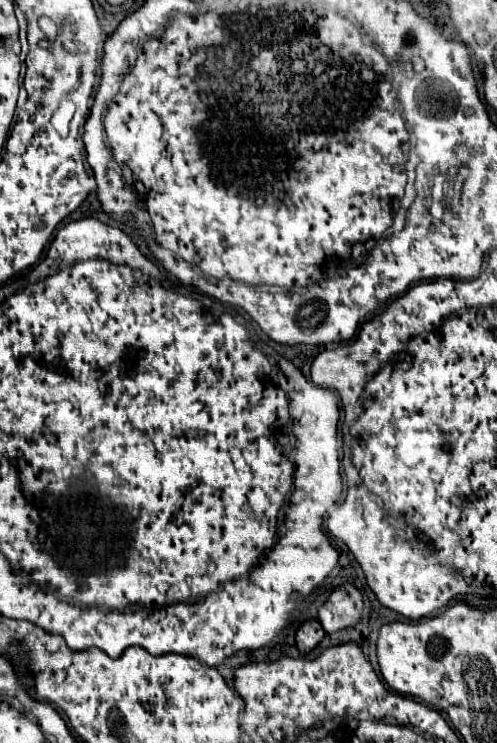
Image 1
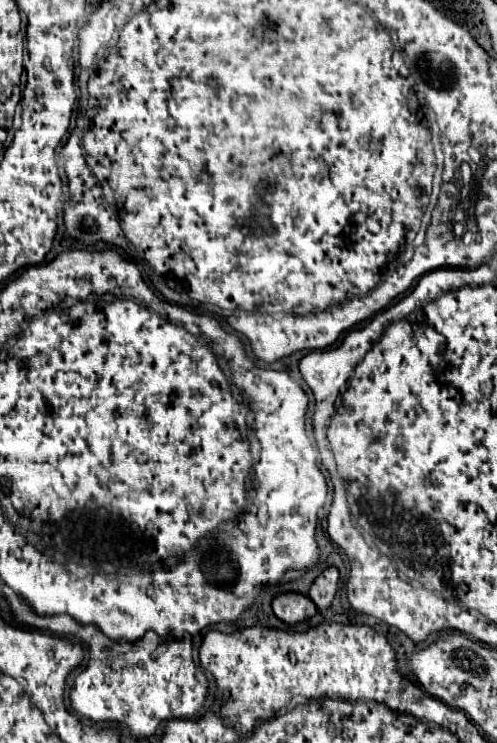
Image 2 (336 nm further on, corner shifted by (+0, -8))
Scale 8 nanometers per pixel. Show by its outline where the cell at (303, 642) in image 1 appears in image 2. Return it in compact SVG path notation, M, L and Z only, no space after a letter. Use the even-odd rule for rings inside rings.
M290 591L290 593L280 593L278 597L274 597L272 609L274 609L276 617L282 619L282 621L288 623L288 625L306 621L306 619L310 619L310 617L316 613L314 601L312 601L308 595L304 595L304 593L294 593L294 591Z

